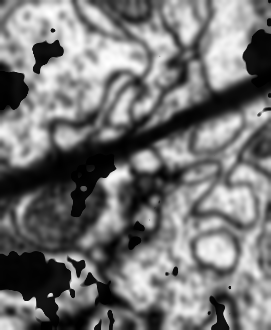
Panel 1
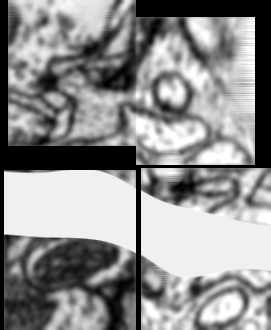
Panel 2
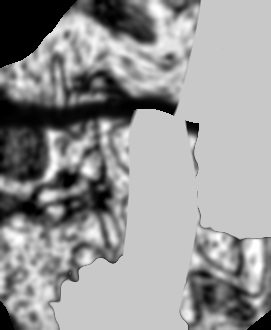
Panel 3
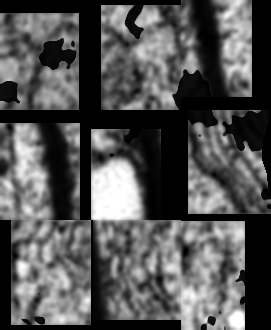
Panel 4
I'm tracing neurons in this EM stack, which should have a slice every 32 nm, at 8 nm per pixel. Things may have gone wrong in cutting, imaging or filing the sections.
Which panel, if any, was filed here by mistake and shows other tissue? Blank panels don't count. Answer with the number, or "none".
4

